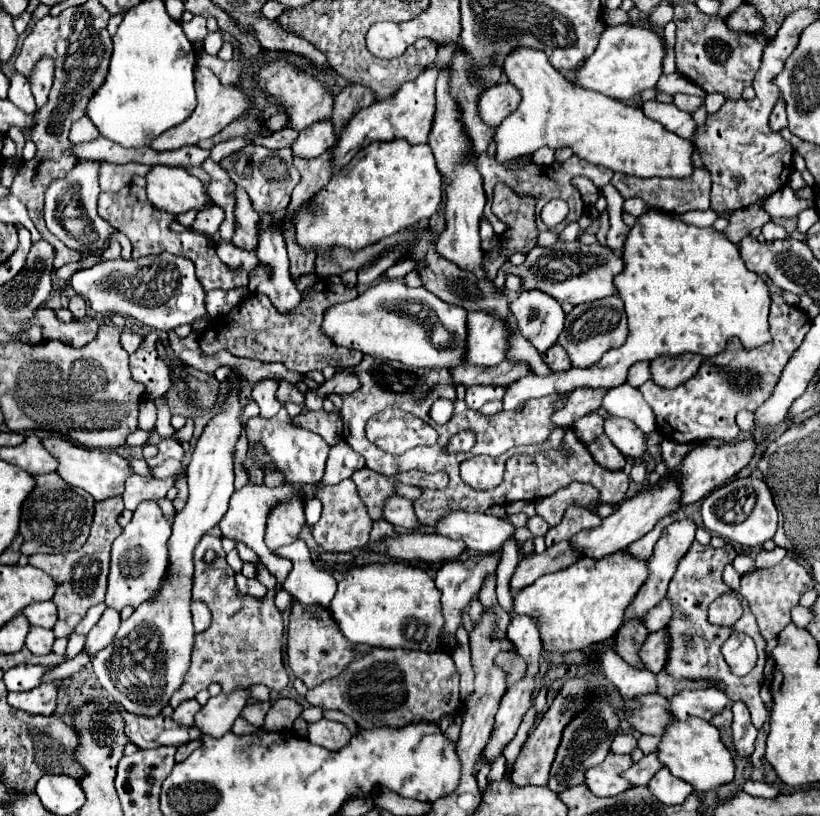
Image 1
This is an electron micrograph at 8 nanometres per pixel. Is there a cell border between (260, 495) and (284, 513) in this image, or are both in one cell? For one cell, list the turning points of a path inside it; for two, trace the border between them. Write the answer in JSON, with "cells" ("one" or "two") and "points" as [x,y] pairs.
{"cells":"two","points":[[275,553],[266,547],[264,541],[269,514],[273,511],[273,508],[277,507],[277,504],[292,503],[296,498],[303,500],[304,503]]}

